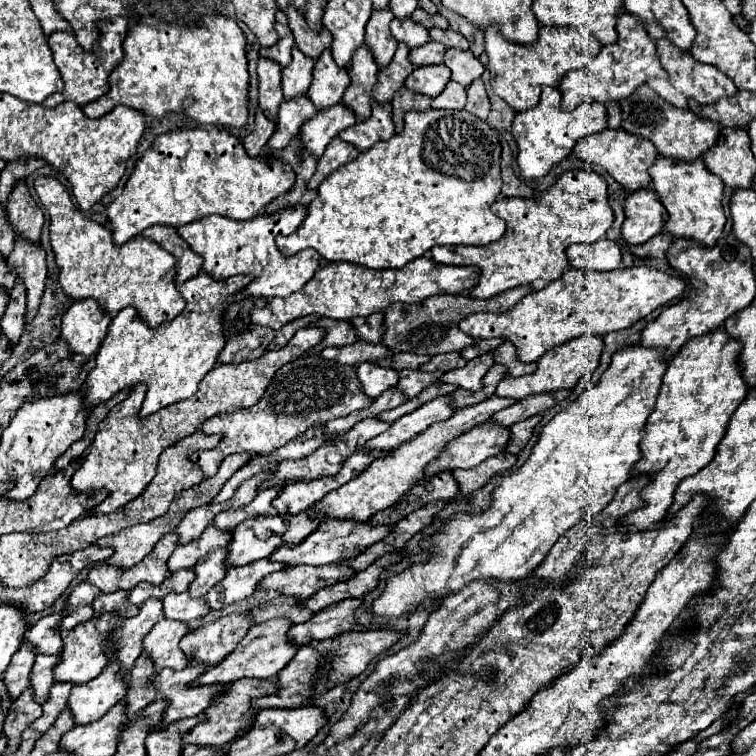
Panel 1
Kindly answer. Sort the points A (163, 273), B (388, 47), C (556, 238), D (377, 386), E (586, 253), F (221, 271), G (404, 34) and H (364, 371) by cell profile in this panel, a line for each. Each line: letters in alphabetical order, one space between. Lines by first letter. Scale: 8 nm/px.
A
B
C
D H
E
F
G

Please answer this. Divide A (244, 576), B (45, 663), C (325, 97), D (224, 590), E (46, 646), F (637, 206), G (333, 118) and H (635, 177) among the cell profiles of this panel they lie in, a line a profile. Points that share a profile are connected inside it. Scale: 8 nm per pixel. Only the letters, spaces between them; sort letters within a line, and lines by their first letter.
A D
B
C
E
F
G
H

